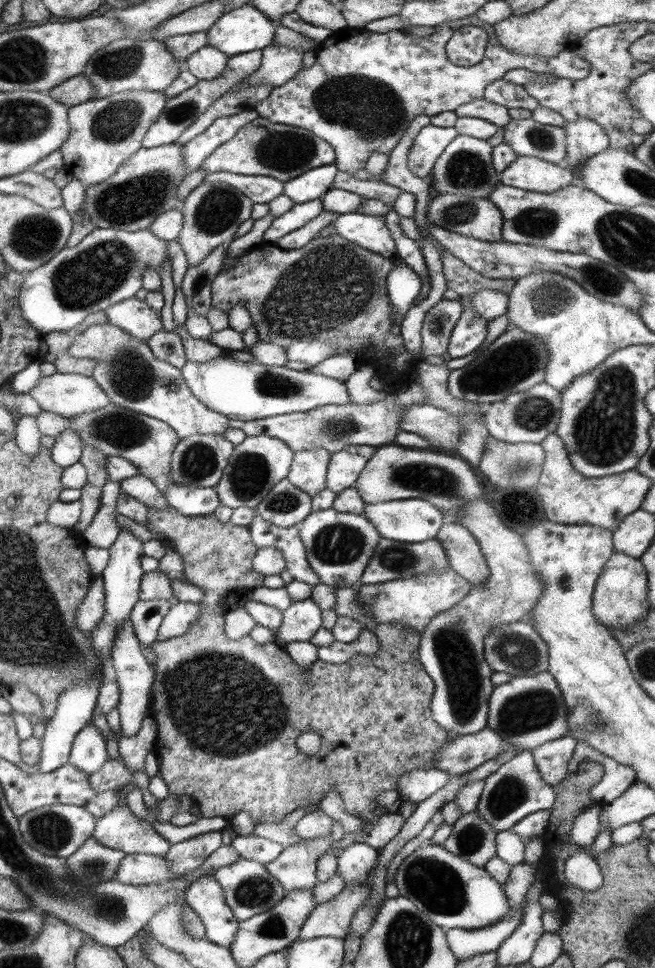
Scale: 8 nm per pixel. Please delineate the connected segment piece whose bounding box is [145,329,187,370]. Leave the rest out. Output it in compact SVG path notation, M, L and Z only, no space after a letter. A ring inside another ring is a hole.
M161 329L151 335L151 338L147 339L145 343L155 358L163 359L179 370L187 362L180 336L173 331L167 332Z

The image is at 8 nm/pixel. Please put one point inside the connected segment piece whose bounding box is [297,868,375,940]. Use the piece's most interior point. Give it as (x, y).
(332, 919)

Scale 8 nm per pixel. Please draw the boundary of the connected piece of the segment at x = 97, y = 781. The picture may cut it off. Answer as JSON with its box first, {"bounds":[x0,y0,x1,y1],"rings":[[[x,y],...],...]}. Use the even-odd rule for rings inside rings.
{"bounds":[87,756,159,809],"rings":[[[119,756],[117,760],[107,758],[105,763],[87,778],[87,783],[93,787],[95,793],[99,793],[99,791],[111,791],[117,788],[117,786],[126,786],[127,784],[131,784],[131,782],[141,789],[143,804],[146,807],[153,809],[153,805],[159,803],[159,800],[147,790],[149,779],[147,779],[147,774],[143,772],[143,768],[131,773],[131,771],[125,767],[121,756]]]}

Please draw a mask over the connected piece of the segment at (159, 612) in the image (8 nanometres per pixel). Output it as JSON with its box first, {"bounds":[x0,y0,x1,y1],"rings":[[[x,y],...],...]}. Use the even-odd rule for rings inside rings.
{"bounds":[127,600,175,663],"rings":[[[138,600],[128,615],[127,619],[131,622],[131,628],[135,630],[135,636],[141,646],[141,654],[145,656],[147,663],[153,660],[151,642],[156,640],[157,629],[173,602],[175,600]]]}

